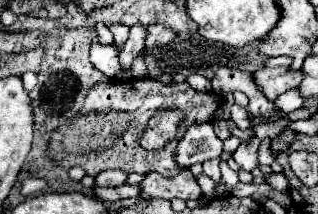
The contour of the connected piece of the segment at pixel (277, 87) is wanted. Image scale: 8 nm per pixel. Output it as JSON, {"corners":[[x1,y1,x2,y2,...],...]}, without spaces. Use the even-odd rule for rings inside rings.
{"corners":[[262,67,254,73,254,79,258,87,266,93,270,101,274,101,278,95,282,95,288,89,298,89,302,83,302,69,290,71,290,67]]}

